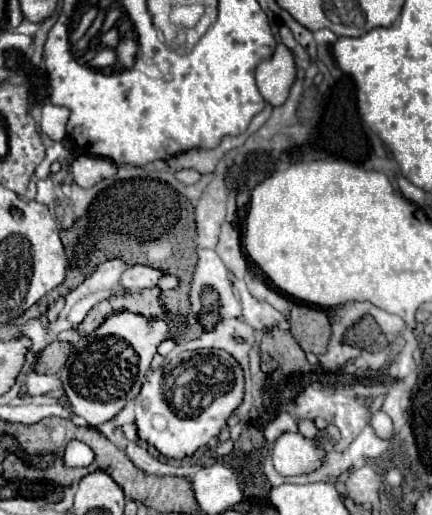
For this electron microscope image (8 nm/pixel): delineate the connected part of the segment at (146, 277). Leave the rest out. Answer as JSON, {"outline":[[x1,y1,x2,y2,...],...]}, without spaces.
{"outline":[[130,266,122,278,120,278,120,286,124,290,144,290,144,288,154,288,158,278,162,276,162,272,156,272,154,268,144,268,144,266]]}

